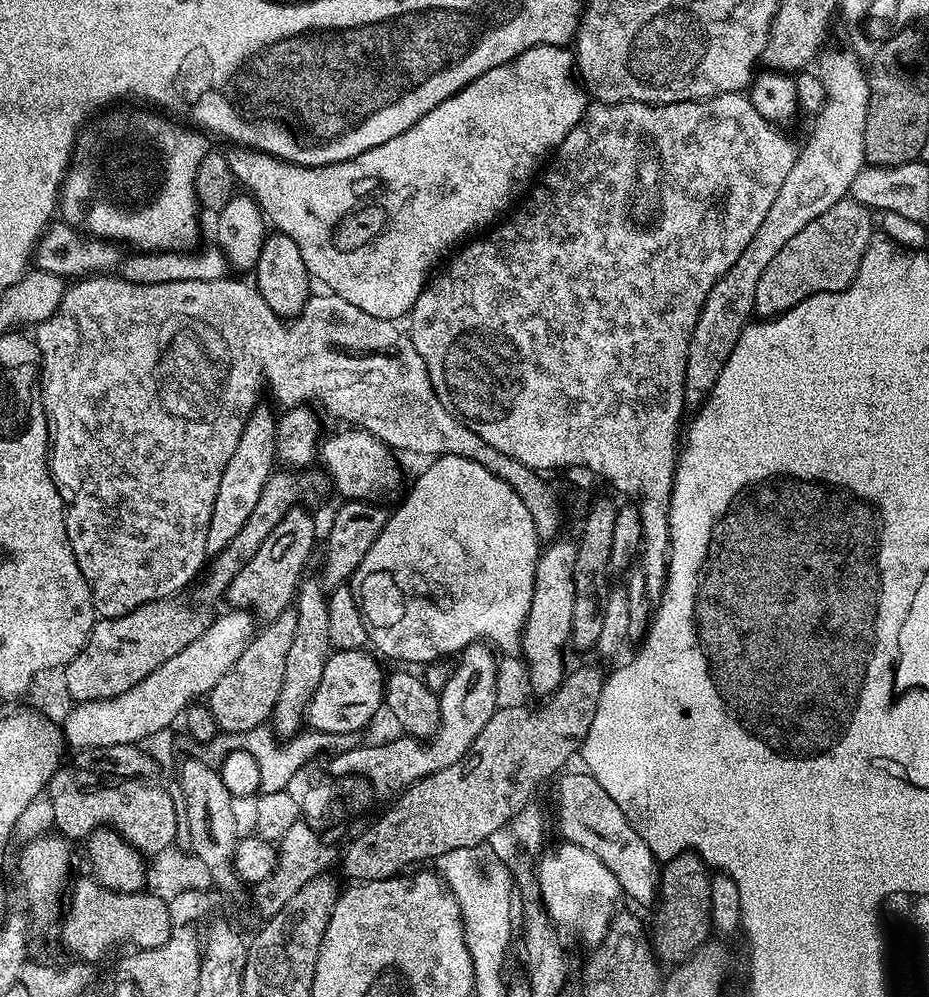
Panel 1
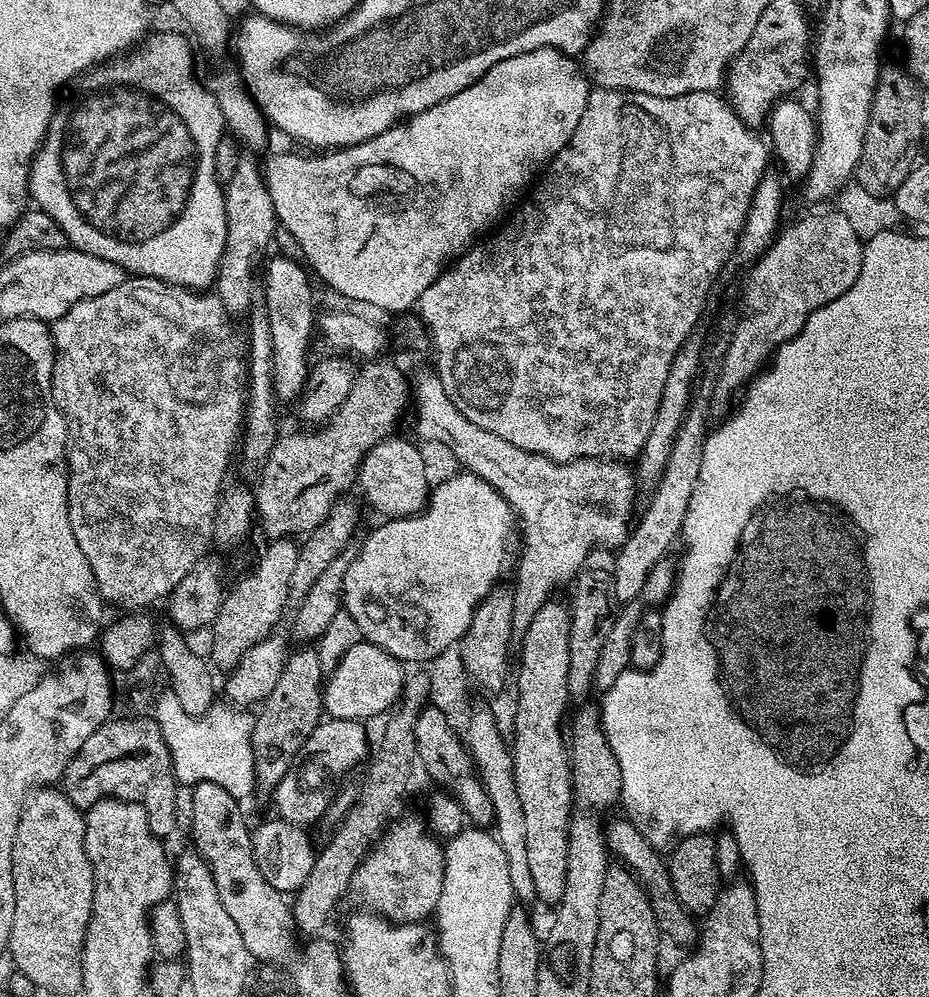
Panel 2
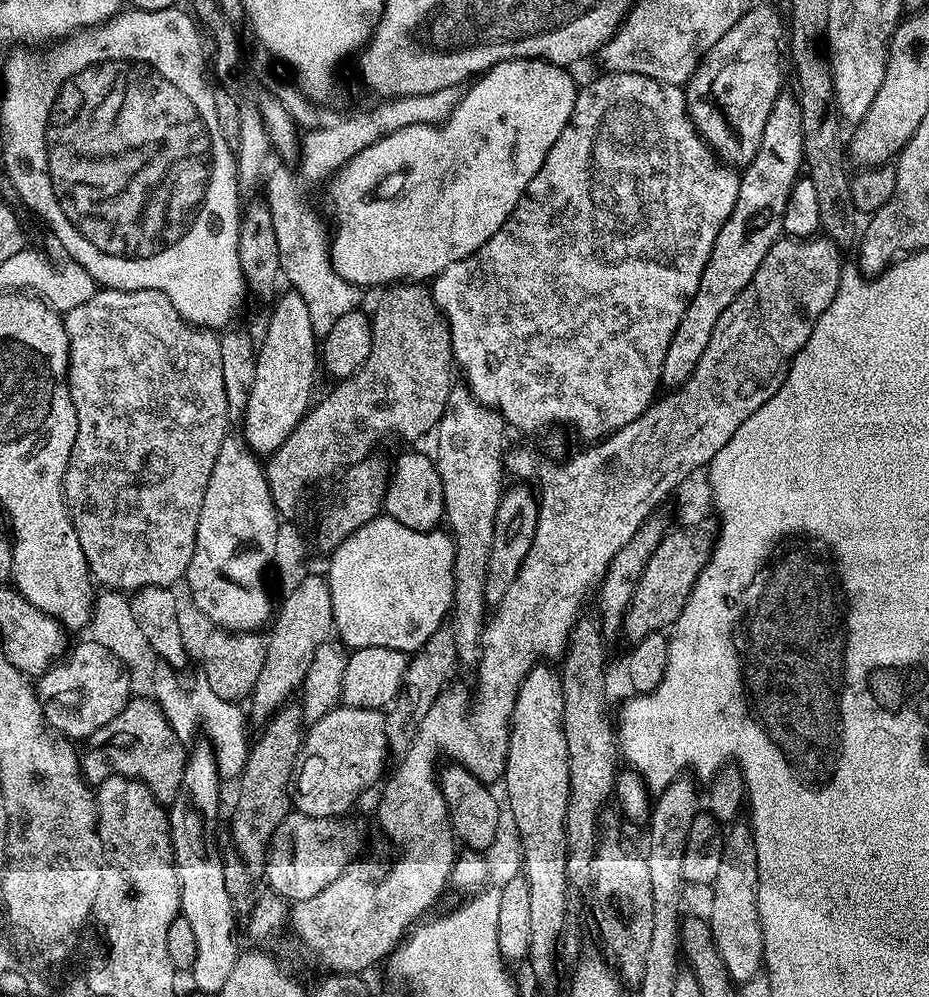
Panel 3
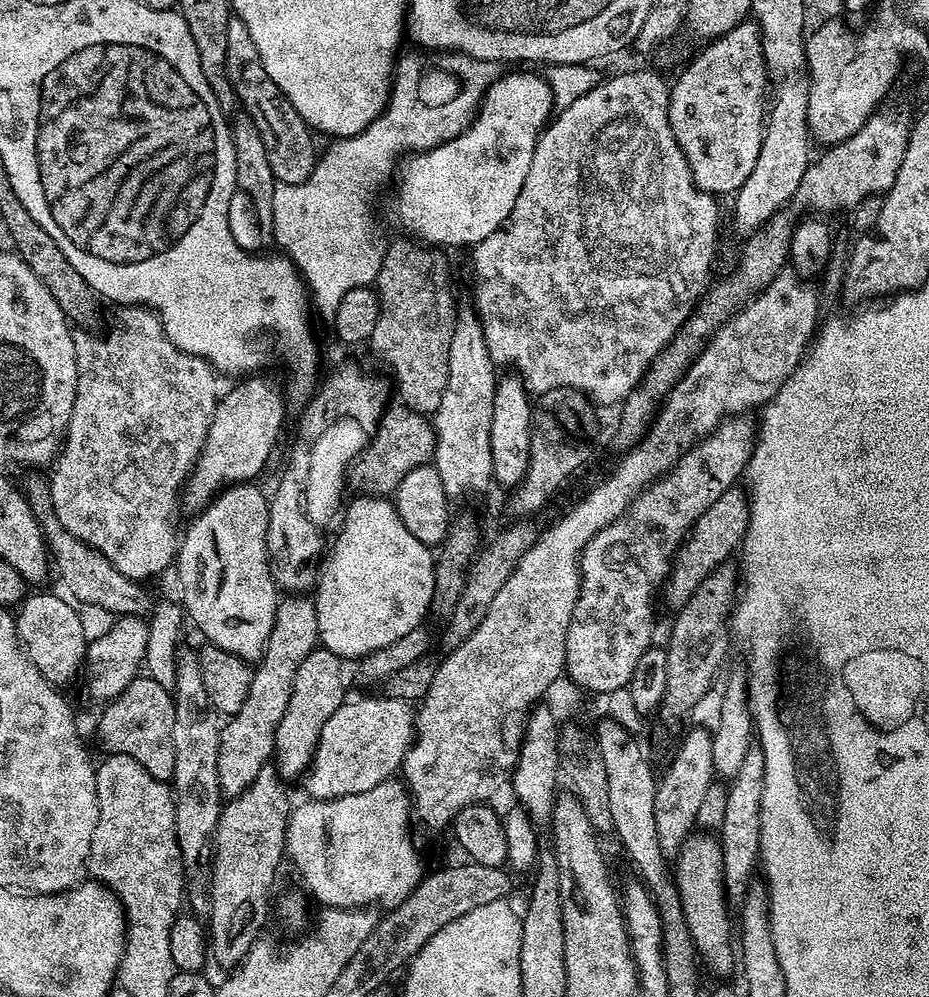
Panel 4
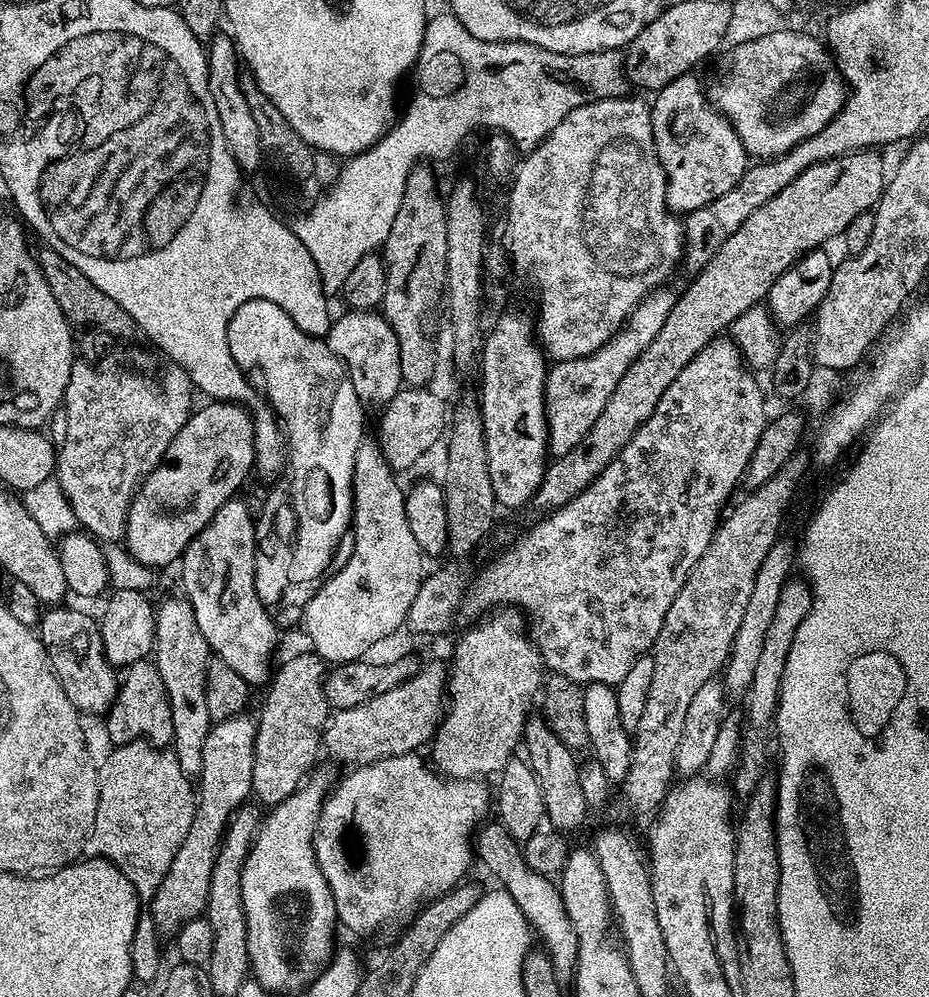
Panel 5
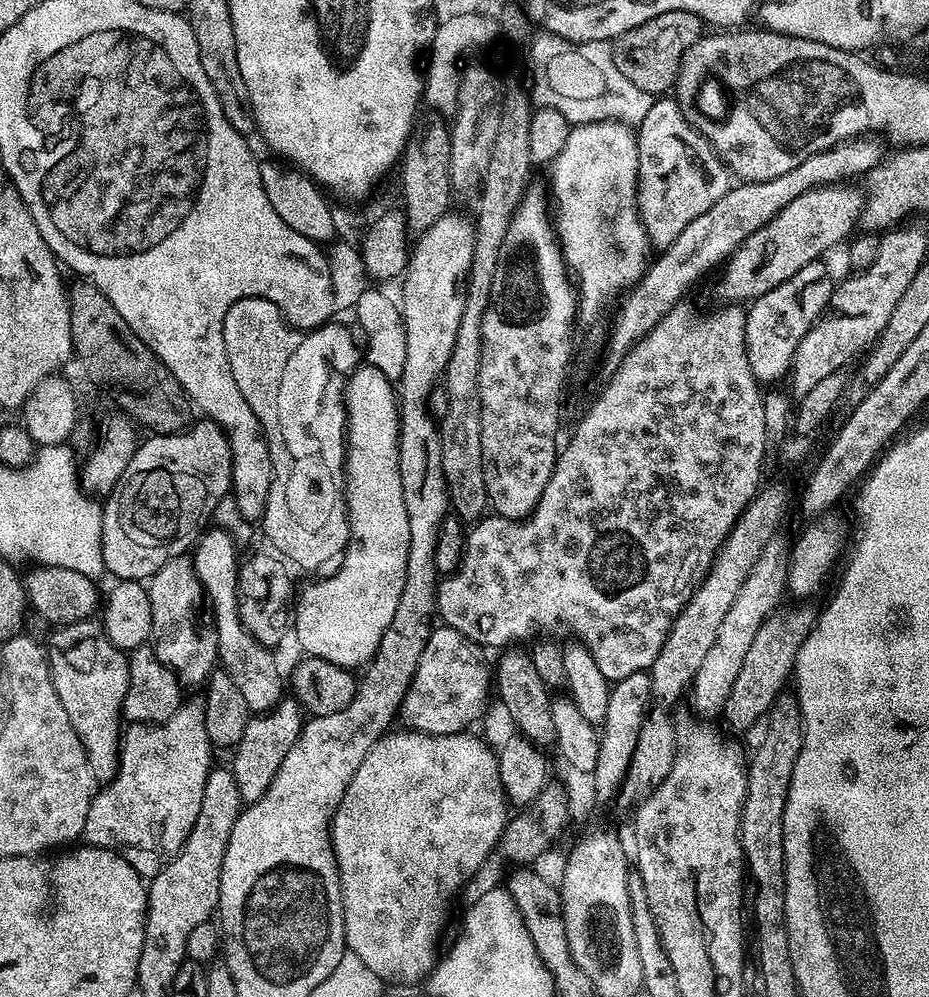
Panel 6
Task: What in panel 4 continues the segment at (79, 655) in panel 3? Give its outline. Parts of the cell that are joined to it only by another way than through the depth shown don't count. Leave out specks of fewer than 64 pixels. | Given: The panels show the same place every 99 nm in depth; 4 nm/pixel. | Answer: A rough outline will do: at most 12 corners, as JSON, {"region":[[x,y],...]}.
{"region":[[121,615],[88,641],[82,681],[116,700],[141,675],[148,624]]}

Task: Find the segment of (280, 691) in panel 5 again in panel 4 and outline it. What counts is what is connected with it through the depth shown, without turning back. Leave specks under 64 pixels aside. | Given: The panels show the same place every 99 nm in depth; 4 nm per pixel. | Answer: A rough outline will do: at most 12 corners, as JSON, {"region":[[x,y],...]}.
{"region":[[317,646],[276,727],[280,779],[308,771],[322,726],[346,702],[345,657]]}

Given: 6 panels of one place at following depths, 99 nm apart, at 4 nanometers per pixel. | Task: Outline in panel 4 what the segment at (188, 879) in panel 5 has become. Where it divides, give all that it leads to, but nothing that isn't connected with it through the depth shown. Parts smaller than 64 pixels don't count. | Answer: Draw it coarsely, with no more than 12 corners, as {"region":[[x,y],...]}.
{"region":[[288,594],[250,694],[220,729],[231,798],[276,751],[294,674],[320,644],[316,601]]}

